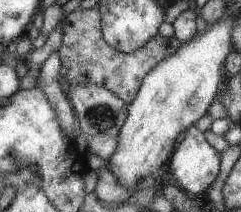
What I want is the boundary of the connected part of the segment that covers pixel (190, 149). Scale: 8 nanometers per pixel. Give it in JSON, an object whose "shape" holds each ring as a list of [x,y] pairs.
{"shape":[[[195,128],[186,130],[184,134],[186,136],[176,146],[168,168],[181,191],[193,196],[205,191],[215,180],[221,154],[201,138]]]}

